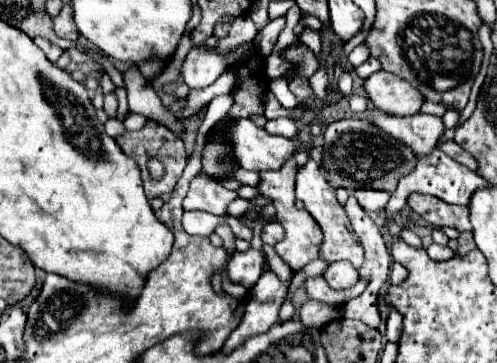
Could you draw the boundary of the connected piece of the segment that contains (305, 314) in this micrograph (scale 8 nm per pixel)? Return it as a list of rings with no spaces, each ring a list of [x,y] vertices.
[[[307,300],[301,306],[299,316],[301,316],[303,326],[307,326],[307,328],[323,328],[331,320],[337,320],[339,312],[341,312],[339,306],[329,306],[329,304],[323,304],[323,302]]]

